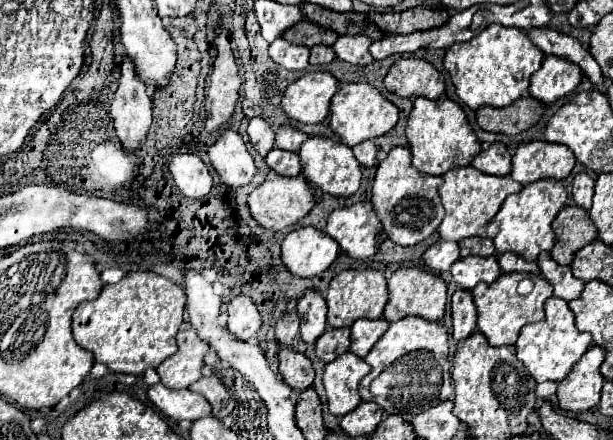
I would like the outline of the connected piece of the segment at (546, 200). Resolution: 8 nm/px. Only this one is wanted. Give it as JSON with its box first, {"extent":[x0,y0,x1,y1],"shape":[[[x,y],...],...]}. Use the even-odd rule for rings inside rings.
{"extent":[494,180,566,260],"shape":[[[554,180],[532,182],[524,186],[518,194],[508,196],[494,218],[500,224],[500,232],[494,236],[496,254],[514,252],[526,260],[536,260],[540,252],[550,252],[554,246],[554,230],[550,224],[556,218],[556,214],[562,210],[564,202],[566,202],[566,190],[562,182],[554,182]]]}

